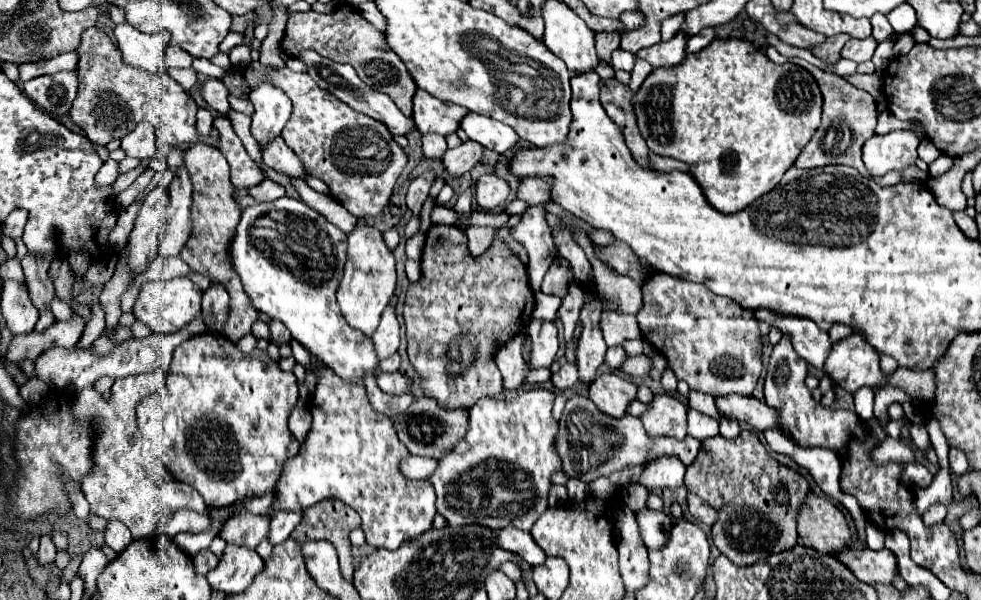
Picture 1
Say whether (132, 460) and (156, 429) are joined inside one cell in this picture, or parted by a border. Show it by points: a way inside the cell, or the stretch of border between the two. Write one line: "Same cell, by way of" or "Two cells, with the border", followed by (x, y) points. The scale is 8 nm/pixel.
Two cells, with the border (137, 423), (140, 435), (142, 435), (142, 449), (140, 449), (142, 461), (146, 461), (146, 465), (152, 467)

